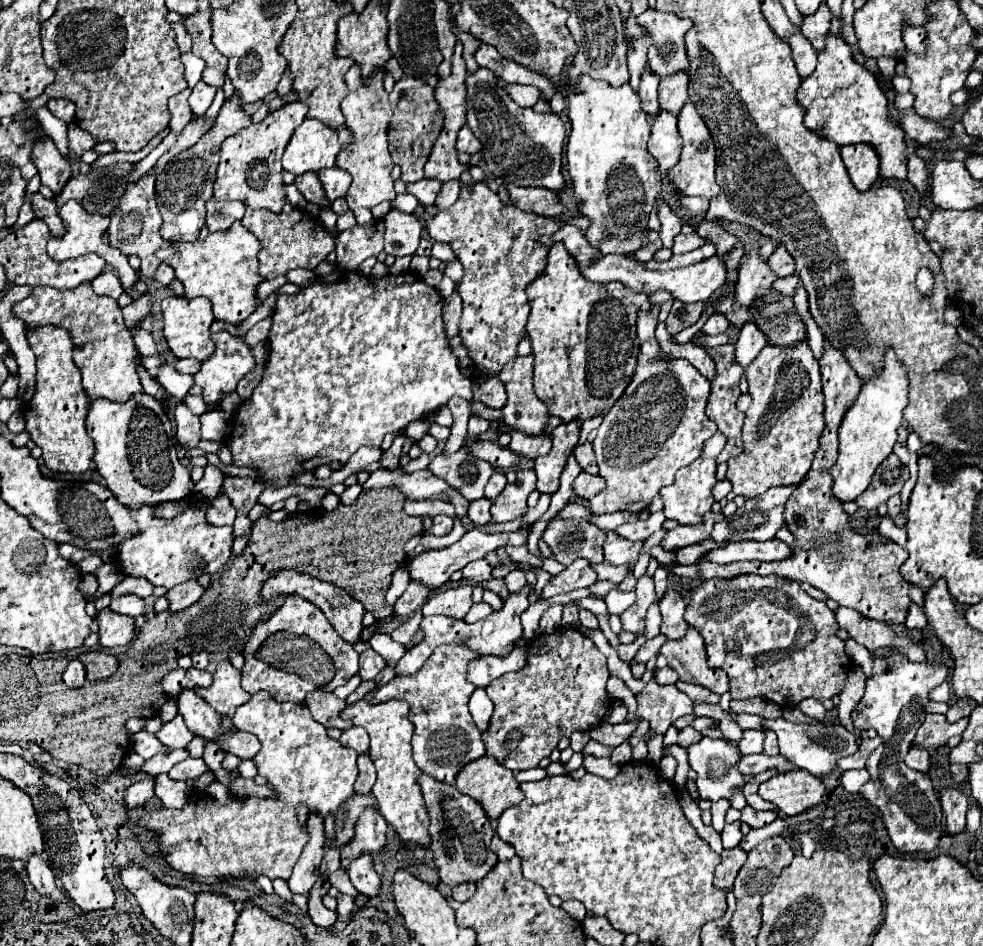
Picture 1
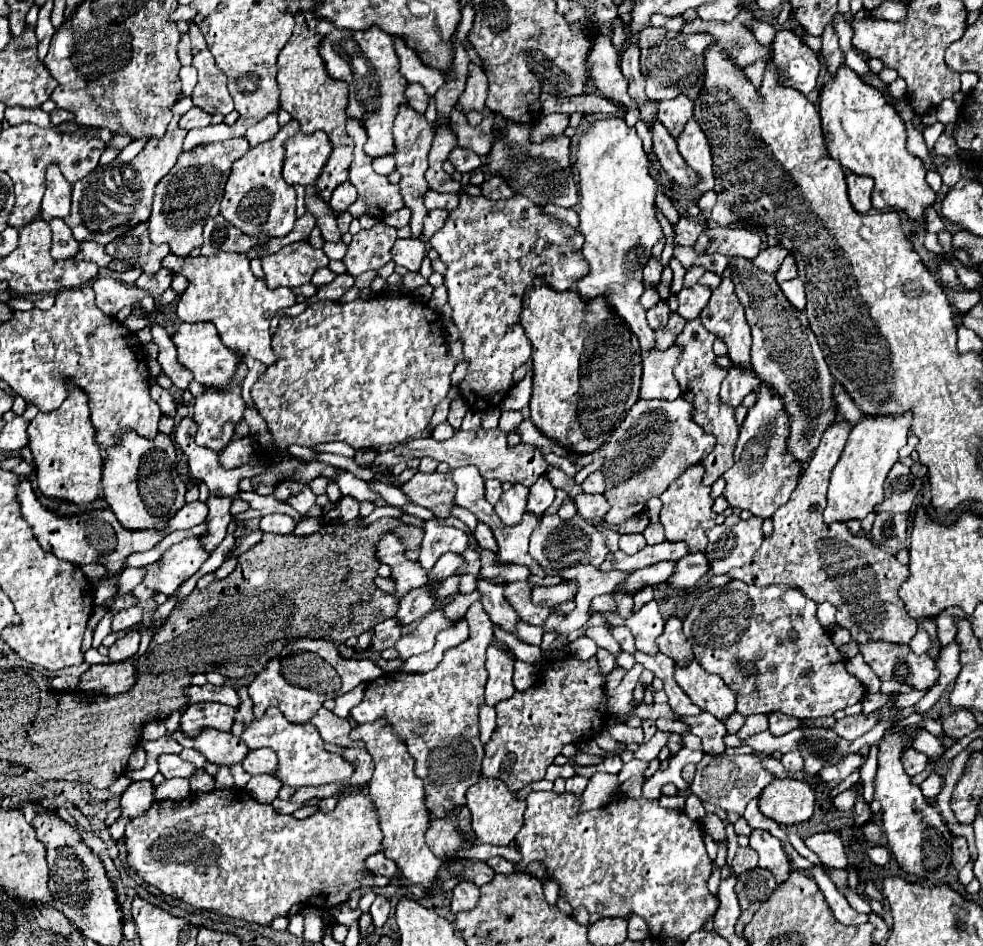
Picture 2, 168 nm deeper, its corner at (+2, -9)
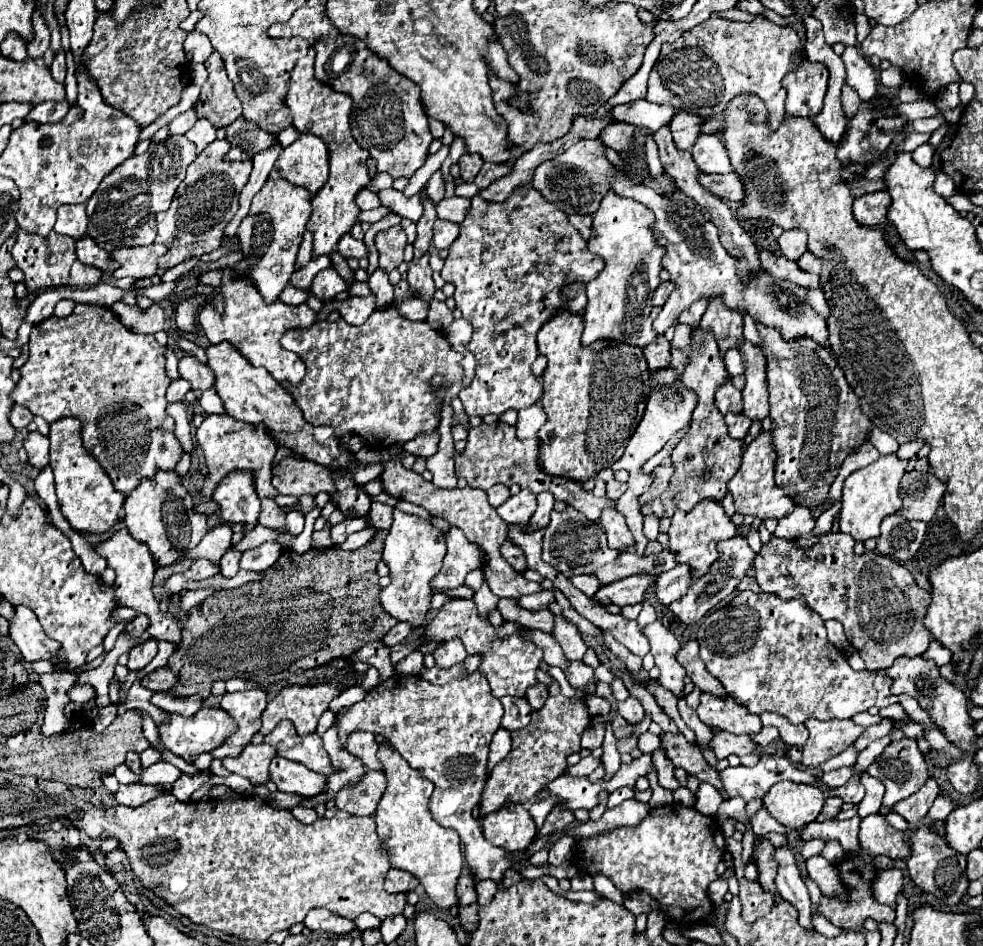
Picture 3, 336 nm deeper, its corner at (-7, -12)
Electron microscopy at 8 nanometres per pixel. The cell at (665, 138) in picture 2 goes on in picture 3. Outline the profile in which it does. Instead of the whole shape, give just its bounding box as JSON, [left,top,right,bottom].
[697,173,743,201]

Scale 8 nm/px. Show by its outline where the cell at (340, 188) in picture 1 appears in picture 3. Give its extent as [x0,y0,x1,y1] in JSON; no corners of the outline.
[355,187,381,209]

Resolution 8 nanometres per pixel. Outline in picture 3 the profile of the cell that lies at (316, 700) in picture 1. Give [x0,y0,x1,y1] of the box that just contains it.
[347,731,381,769]

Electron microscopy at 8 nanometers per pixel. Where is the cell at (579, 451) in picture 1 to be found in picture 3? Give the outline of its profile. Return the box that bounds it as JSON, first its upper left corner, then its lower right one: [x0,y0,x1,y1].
[607,479,627,501]

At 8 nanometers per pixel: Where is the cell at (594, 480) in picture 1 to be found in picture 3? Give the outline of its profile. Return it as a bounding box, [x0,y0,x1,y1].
[599,507,633,551]

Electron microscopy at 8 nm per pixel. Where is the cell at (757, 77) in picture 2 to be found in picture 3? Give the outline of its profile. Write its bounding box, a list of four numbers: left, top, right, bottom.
[645,17,803,131]

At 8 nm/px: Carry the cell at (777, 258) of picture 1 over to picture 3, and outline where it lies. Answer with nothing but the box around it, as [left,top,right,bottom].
[797,251,821,273]

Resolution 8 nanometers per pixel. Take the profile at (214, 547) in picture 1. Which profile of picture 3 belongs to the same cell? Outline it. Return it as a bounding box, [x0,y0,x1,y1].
[183,559,219,581]

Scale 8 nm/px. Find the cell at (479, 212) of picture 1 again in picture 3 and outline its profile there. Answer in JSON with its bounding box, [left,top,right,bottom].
[441,185,603,417]

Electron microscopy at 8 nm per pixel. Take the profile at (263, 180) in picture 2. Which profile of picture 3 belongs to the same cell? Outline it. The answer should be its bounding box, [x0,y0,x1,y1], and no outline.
[233,179,311,303]

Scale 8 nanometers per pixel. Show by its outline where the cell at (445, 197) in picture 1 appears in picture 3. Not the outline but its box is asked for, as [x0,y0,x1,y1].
[433,219,459,249]

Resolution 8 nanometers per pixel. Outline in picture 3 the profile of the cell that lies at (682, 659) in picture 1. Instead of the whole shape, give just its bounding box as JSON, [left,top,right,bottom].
[697,693,761,735]

